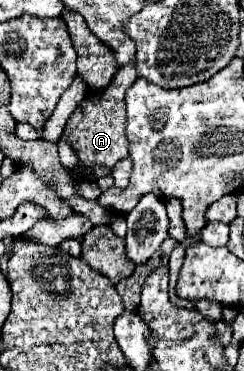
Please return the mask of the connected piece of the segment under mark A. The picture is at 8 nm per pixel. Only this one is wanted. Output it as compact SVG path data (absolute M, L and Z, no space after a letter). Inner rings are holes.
M135 57L117 71L107 89L95 91L83 99L79 109L69 117L65 135L71 147L77 151L81 163L81 175L87 175L95 165L113 167L117 161L127 157L127 137L125 137L125 91L135 83L137 67Z

